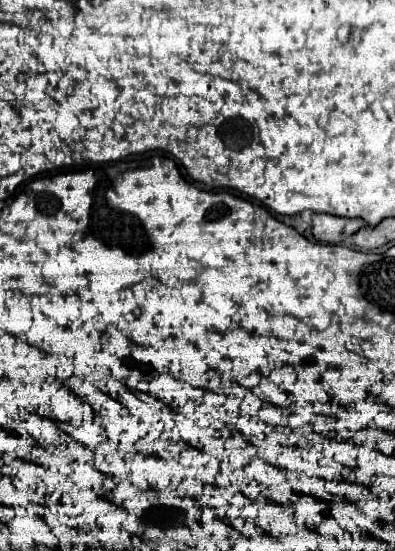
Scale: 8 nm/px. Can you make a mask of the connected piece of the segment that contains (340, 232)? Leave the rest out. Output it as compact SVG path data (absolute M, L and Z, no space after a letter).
M317 213L317 215L313 215L311 233L321 243L337 245L337 243L345 241L347 237L351 237L361 227L363 227L361 219L343 219L343 217Z

